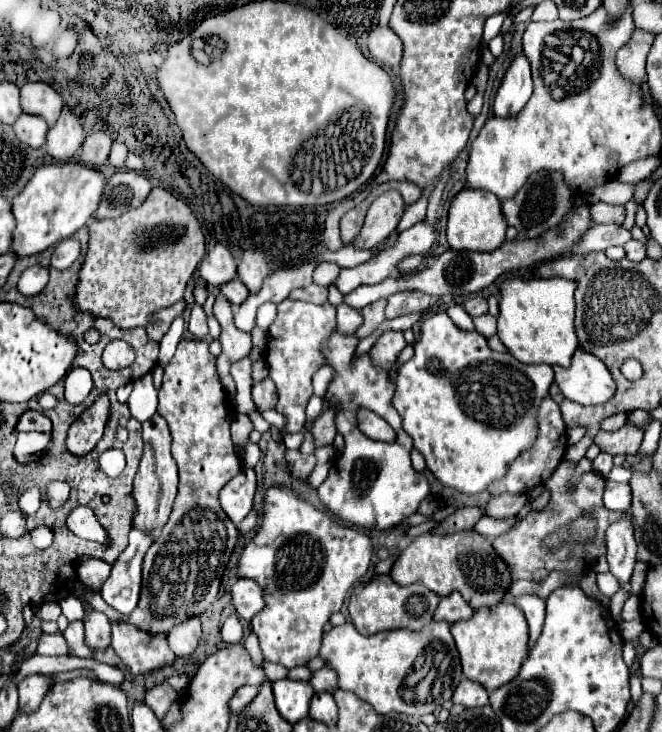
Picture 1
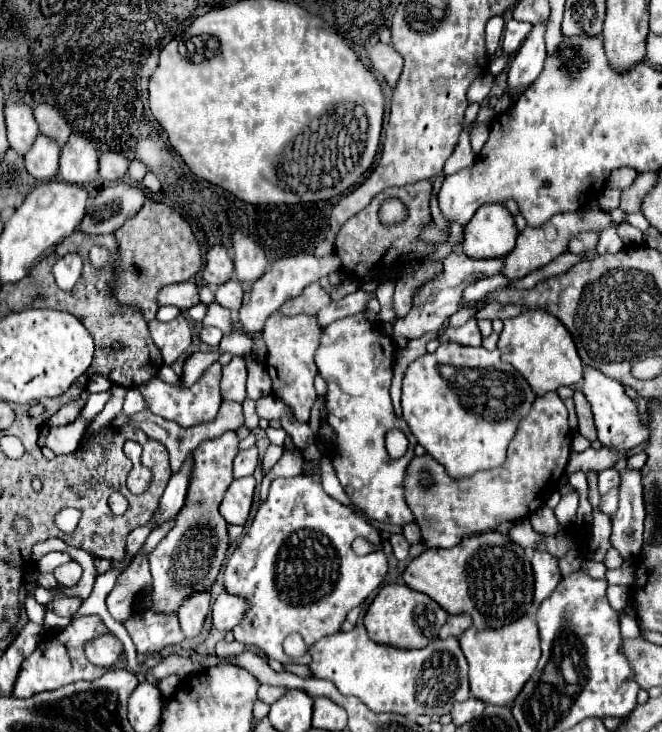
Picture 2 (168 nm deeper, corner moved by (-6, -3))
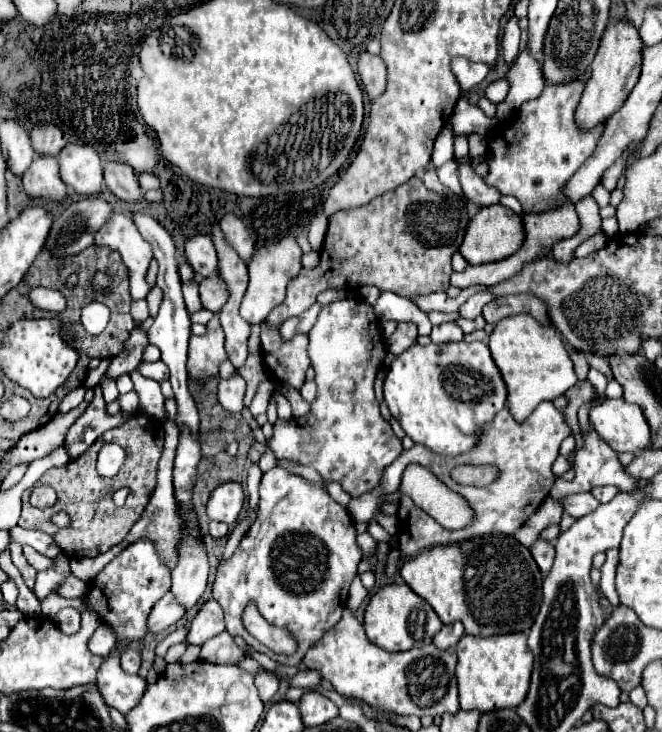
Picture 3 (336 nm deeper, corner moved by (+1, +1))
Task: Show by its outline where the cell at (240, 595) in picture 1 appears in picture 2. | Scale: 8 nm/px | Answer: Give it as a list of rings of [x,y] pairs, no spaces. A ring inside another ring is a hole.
[[[221,593],[213,603],[213,627],[217,631],[231,631],[237,625],[237,621],[241,621],[243,611],[245,601],[241,601],[241,597]]]

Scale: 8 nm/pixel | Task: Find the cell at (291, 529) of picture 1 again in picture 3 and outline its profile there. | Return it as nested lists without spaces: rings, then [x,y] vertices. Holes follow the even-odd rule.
[[[274,467],[274,469],[266,471],[262,477],[260,505],[258,505],[256,521],[252,523],[246,537],[240,541],[234,555],[230,559],[222,559],[216,569],[212,597],[222,605],[224,615],[226,615],[226,631],[232,637],[236,637],[236,635],[244,637],[246,643],[252,645],[256,651],[266,653],[268,657],[280,661],[282,665],[300,665],[304,653],[328,629],[332,629],[340,621],[342,609],[346,607],[350,583],[354,577],[358,577],[360,561],[362,561],[362,549],[356,543],[356,527],[354,527],[350,513],[344,507],[340,507],[338,503],[334,503],[322,487],[318,487],[282,467]],[[248,603],[256,603],[260,615],[268,623],[272,623],[280,629],[286,629],[294,637],[294,641],[298,641],[298,649],[294,655],[278,655],[278,653],[266,649],[260,641],[256,641],[246,631],[246,627],[242,625],[242,613]]]

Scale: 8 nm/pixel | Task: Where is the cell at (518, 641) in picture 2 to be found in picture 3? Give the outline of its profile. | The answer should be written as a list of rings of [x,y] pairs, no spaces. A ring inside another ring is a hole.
[[[506,633],[492,637],[464,635],[456,645],[456,653],[460,709],[514,709],[524,701],[532,673],[532,653],[526,645],[524,633]]]

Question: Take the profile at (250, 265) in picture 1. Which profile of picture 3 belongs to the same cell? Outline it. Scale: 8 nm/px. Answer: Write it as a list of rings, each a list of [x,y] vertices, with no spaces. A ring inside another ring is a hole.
[[[224,215],[220,219],[220,229],[226,237],[226,243],[234,247],[234,251],[242,255],[242,259],[248,263],[250,255],[254,255],[254,241],[250,237],[250,230],[246,229],[244,223],[234,215]]]

